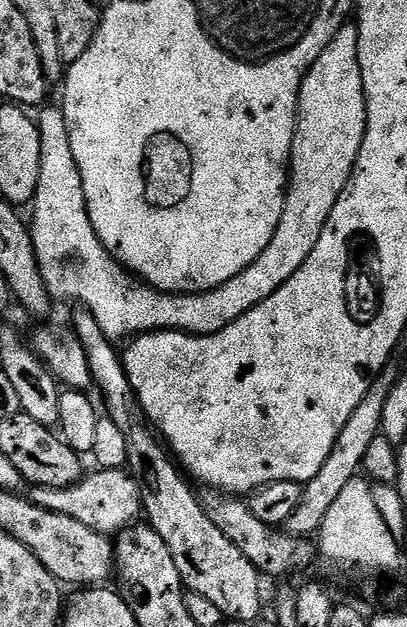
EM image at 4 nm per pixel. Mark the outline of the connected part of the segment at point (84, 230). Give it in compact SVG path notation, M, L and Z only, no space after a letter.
M345 24L304 77L296 109L296 138L292 141L288 194L284 198L282 220L270 244L266 244L266 252L225 286L205 294L165 294L147 284L138 284L98 240L86 208L82 172L78 172L78 163L70 149L66 116L59 105L47 106L38 114L42 164L36 195L30 203L34 252L50 294L69 294L77 298L84 305L81 307L102 324L102 332L113 340L131 340L157 330L217 334L278 292L278 288L302 268L310 252L314 252L314 244L318 244L318 236L322 236L322 228L326 228L326 220L334 204L338 204L338 196L342 196L348 186L368 127L358 60L358 32L355 25Z

